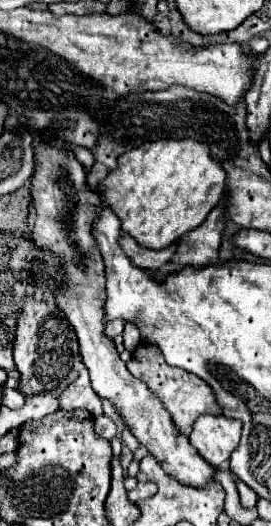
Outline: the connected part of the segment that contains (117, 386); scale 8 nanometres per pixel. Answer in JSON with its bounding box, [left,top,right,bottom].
[31,144,217,486]

